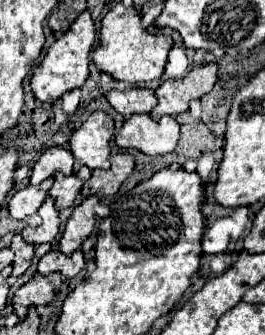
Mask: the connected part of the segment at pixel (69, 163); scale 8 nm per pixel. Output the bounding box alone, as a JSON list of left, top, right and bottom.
[30,146,74,184]

